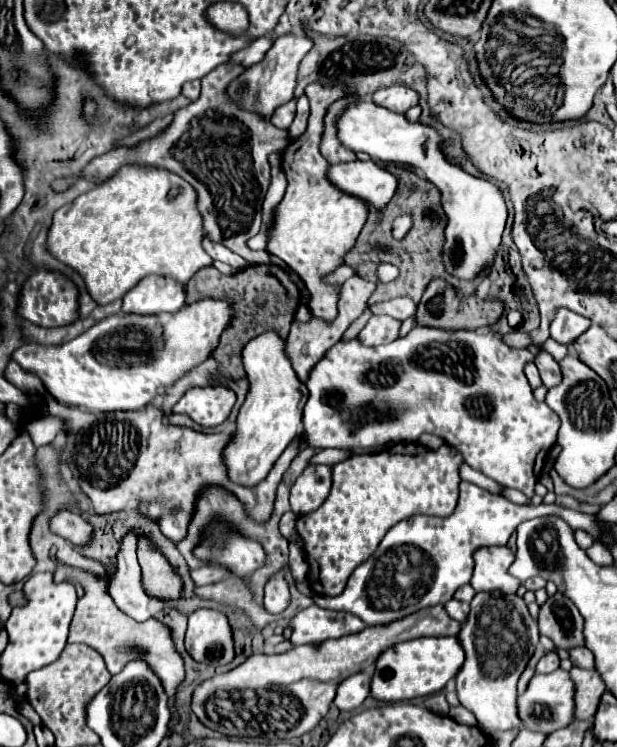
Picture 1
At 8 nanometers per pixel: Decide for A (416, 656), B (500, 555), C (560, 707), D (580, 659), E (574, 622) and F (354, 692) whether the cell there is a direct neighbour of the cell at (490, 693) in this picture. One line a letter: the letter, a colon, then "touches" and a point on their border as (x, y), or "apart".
A: touches (464, 655)
B: touches (497, 590)
C: touches (518, 711)
D: apart
E: touches (537, 626)
F: apart

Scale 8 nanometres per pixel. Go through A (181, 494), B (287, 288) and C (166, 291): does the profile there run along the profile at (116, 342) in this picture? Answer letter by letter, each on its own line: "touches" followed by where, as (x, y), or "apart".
A: touches (97, 412)
B: touches (228, 325)
C: touches (154, 314)

